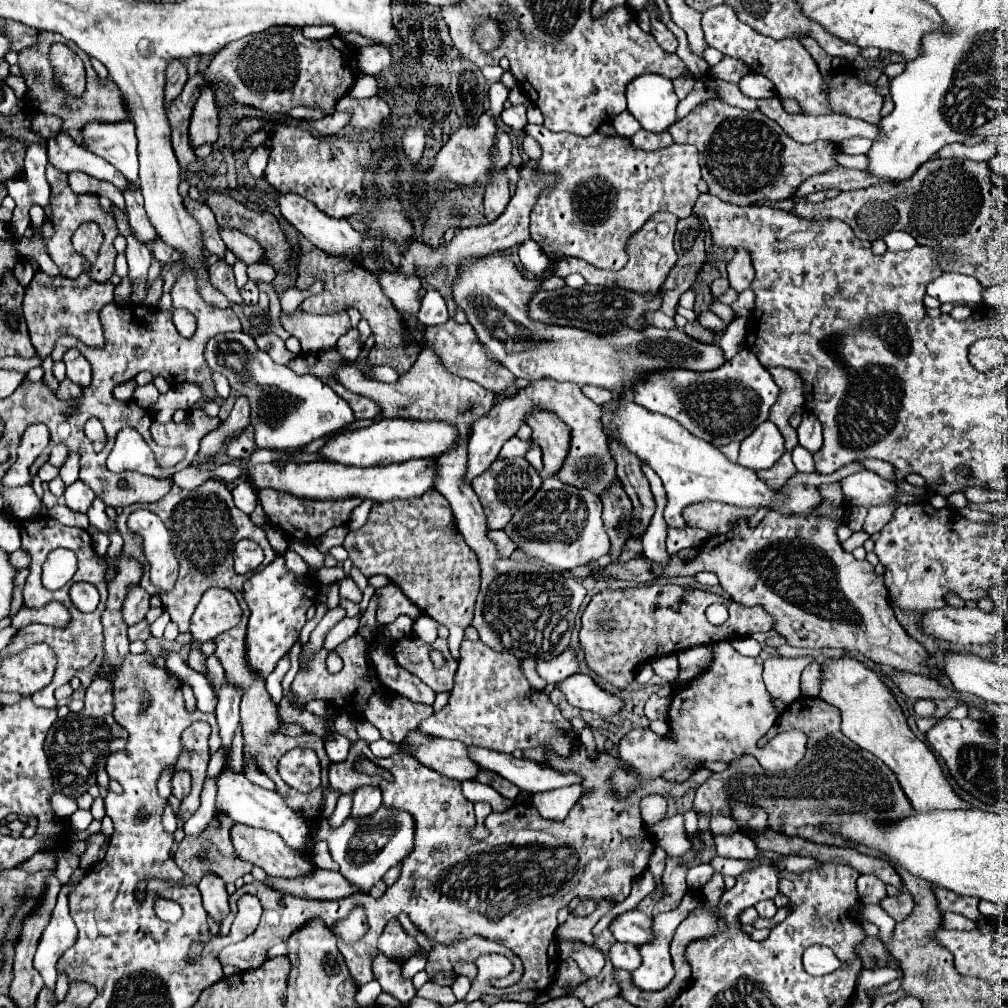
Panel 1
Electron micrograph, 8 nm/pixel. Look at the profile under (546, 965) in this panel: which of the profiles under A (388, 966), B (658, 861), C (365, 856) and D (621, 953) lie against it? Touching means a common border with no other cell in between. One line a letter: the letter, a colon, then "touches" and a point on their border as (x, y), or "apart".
A: touches (371, 964)
B: touches (650, 856)
C: touches (414, 825)
D: apart

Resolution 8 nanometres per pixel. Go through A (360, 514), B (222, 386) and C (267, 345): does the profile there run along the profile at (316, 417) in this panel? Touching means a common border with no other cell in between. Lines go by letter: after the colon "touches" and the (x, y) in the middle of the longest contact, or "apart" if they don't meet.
A: apart
B: touches (225, 377)
C: touches (266, 353)

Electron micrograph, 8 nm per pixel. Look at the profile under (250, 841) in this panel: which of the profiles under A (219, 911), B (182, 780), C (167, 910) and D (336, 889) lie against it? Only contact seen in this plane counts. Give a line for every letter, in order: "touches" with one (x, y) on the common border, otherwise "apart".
A: apart
B: apart
C: apart
D: touches (292, 878)

